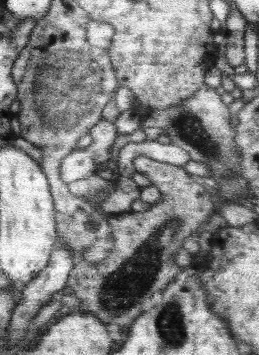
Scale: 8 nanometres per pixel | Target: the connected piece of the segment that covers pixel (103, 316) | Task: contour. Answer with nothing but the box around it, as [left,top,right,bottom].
[66,155,217,331]

